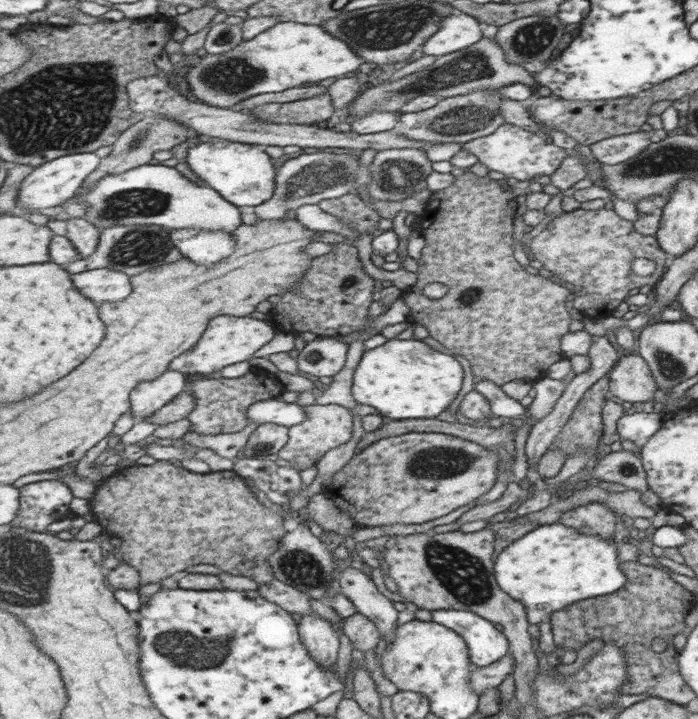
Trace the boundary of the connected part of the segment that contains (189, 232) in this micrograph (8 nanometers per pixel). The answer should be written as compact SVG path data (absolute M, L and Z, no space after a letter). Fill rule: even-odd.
M183 228L171 232L175 246L191 260L199 264L215 264L231 254L233 242L227 232L207 232L195 228Z

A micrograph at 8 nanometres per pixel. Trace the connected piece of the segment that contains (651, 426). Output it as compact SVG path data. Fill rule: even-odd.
M658 411L652 413L637 412L629 415L623 414L616 422L619 439L630 440L635 444L642 443L659 429L659 425L661 425L664 417Z

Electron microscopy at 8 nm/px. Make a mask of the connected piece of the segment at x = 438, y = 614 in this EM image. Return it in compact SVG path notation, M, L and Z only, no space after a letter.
M458 609L435 610L431 612L431 620L446 625L466 641L470 649L470 660L476 667L498 662L507 652L506 635L497 632L491 621L477 613Z

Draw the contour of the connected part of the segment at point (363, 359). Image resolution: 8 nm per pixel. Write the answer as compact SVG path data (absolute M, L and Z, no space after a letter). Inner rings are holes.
M392 339L373 348L365 350L358 361L352 374L350 394L352 400L358 404L365 404L375 408L381 416L387 416L391 420L407 420L407 418L436 418L441 414L457 396L463 384L463 370L457 360L451 358L451 354L441 354L431 350L430 341L396 340Z

